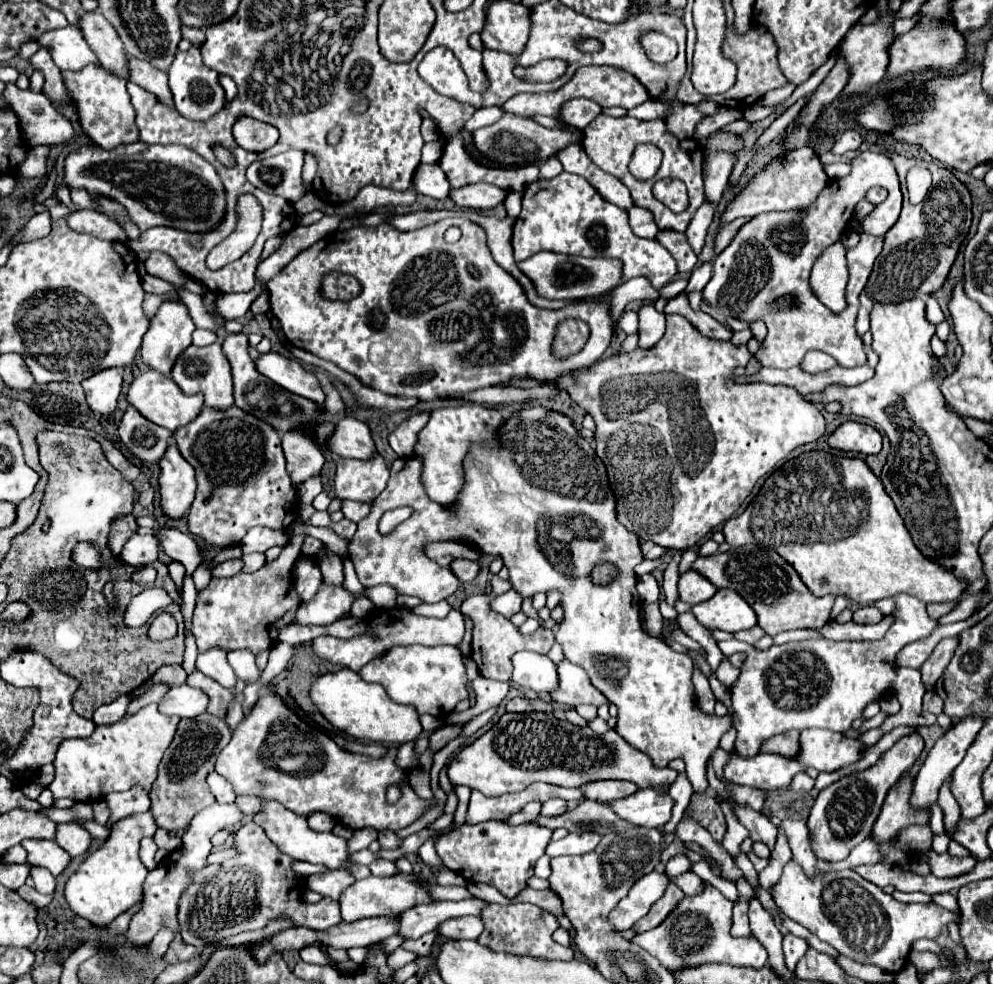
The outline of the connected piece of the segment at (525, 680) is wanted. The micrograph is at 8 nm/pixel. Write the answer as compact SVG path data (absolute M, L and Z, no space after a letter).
M519 651L511 657L513 661L513 677L511 681L521 687L531 687L535 693L551 693L557 685L557 669L555 663L547 655L539 655L533 651Z

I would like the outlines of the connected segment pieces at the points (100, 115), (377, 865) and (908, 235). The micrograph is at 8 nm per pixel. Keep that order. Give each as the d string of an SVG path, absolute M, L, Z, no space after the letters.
M85 67L85 71L63 73L63 77L67 83L67 89L71 91L73 107L77 109L81 117L79 119L81 127L95 145L111 151L119 145L129 145L129 143L139 141L139 131L135 125L135 111L129 101L125 79L111 75L103 67Z
M385 859L373 861L373 863L369 865L369 869L371 869L371 873L377 875L377 877L391 877L391 875L397 875L397 873L399 873L399 869L395 867L395 863L385 861Z
M893 151L889 153L889 157L895 163L895 169L899 171L901 185L905 185L905 175L915 165L927 167L933 175L933 187L929 189L927 197L919 205L911 205L905 193L903 211L899 215L899 221L885 233L883 251L879 259L875 261L871 279L867 283L869 297L873 301L899 303L903 299L929 295L943 285L955 261L959 245L971 227L971 195L967 187L939 163L927 165L925 161L905 159Z

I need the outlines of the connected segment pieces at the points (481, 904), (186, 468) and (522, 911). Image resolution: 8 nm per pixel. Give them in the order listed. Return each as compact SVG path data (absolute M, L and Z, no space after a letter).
M469 897L463 901L439 901L429 905L417 905L401 915L399 933L407 939L419 939L429 931L435 931L447 919L463 915L481 915L481 911L487 905L487 901L477 897Z
M169 445L159 461L161 465L161 507L163 511L177 519L185 515L195 497L195 471L183 459L177 445Z
M529 903L489 905L487 911L483 911L481 917L485 921L485 931L477 941L491 947L493 951L507 951L507 953L515 953L515 955L535 955L535 957L561 959L561 961L573 959L573 949L571 947L557 945L551 939L551 935L555 931L555 925L559 925L557 917L539 909L537 905L529 905Z

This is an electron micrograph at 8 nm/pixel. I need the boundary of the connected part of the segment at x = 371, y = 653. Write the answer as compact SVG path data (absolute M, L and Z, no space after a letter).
M393 607L393 609L375 609L363 621L367 623L367 631L357 637L351 637L351 639L317 637L317 639L313 639L315 655L319 655L321 659L325 659L329 663L343 665L351 671L359 671L365 663L383 657L387 653L387 647L397 647L397 645L403 645L403 647L407 647L407 645L427 645L427 647L459 645L463 639L463 633L465 633L465 621L459 611L451 611L447 617L435 619L435 617L415 615L411 609Z

